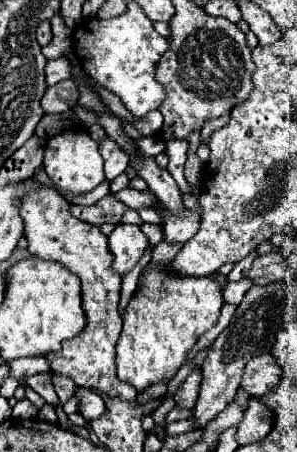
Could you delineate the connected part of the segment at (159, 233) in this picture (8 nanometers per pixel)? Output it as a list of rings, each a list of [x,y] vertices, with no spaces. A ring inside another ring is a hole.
[[[143,223],[141,230],[148,237],[149,242],[153,245],[157,245],[157,243],[164,239],[163,229],[159,225]]]

